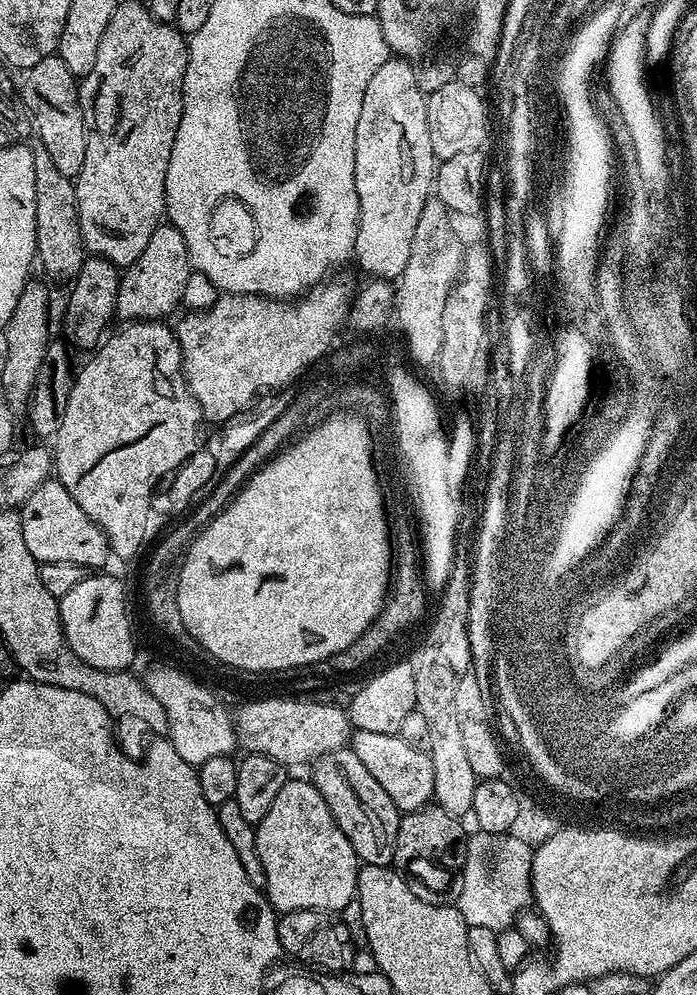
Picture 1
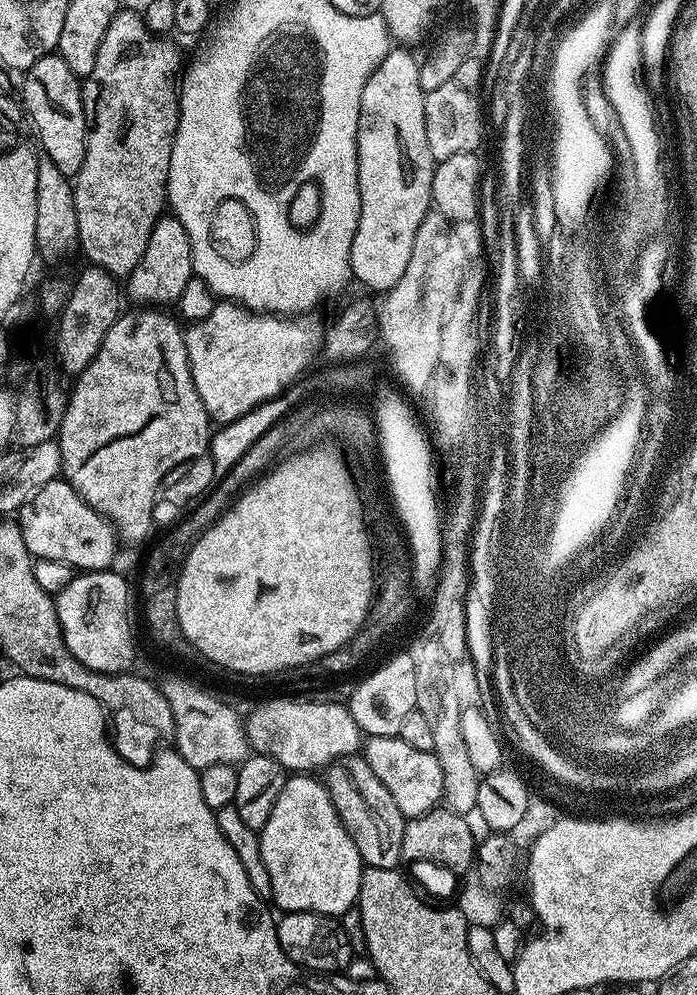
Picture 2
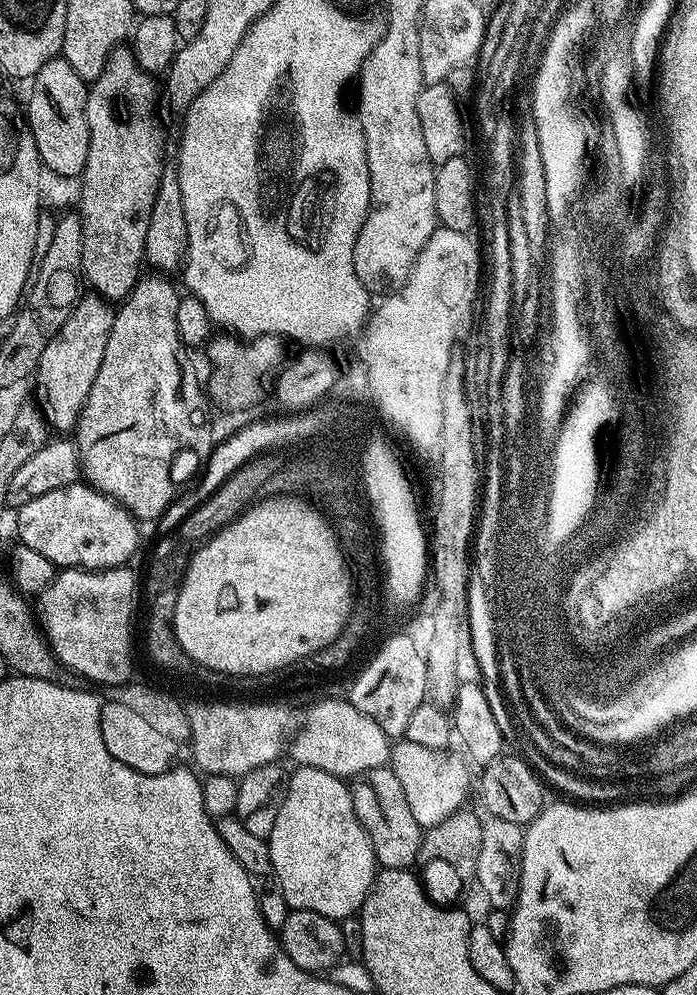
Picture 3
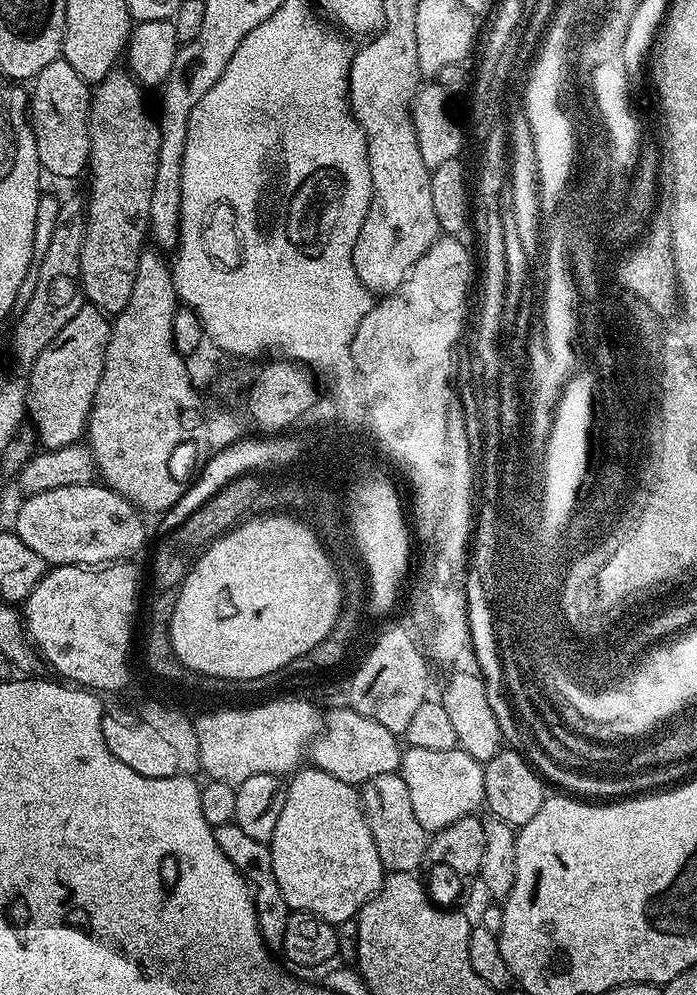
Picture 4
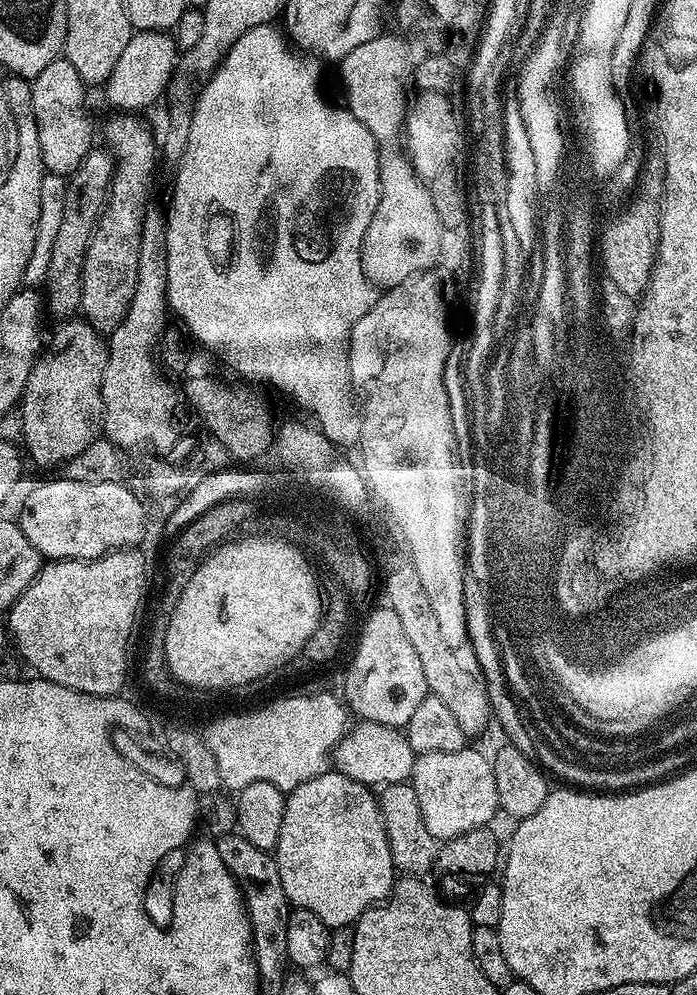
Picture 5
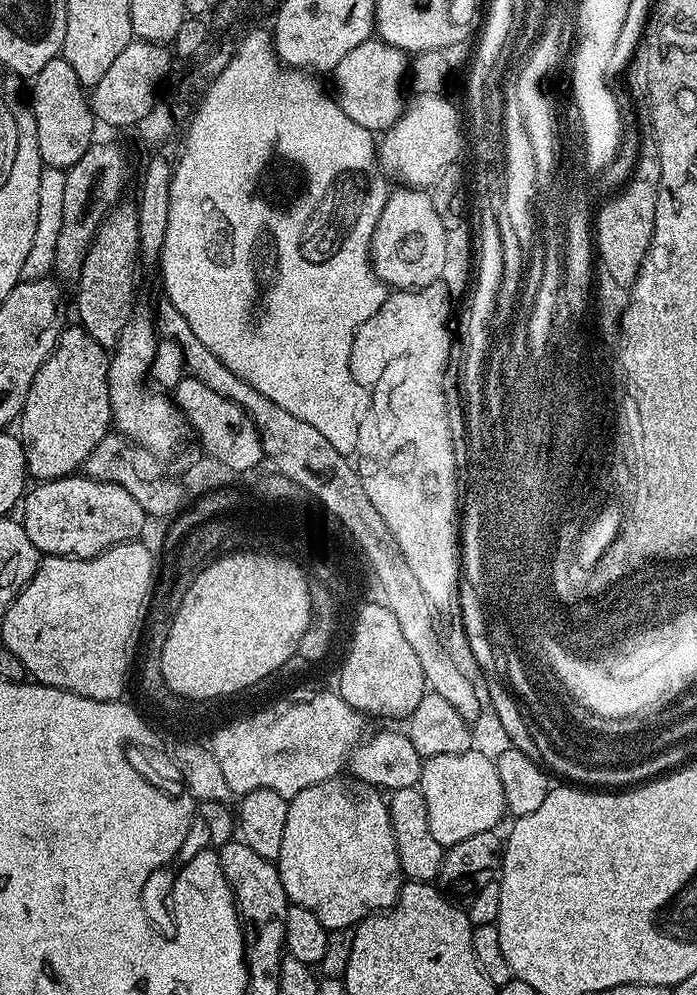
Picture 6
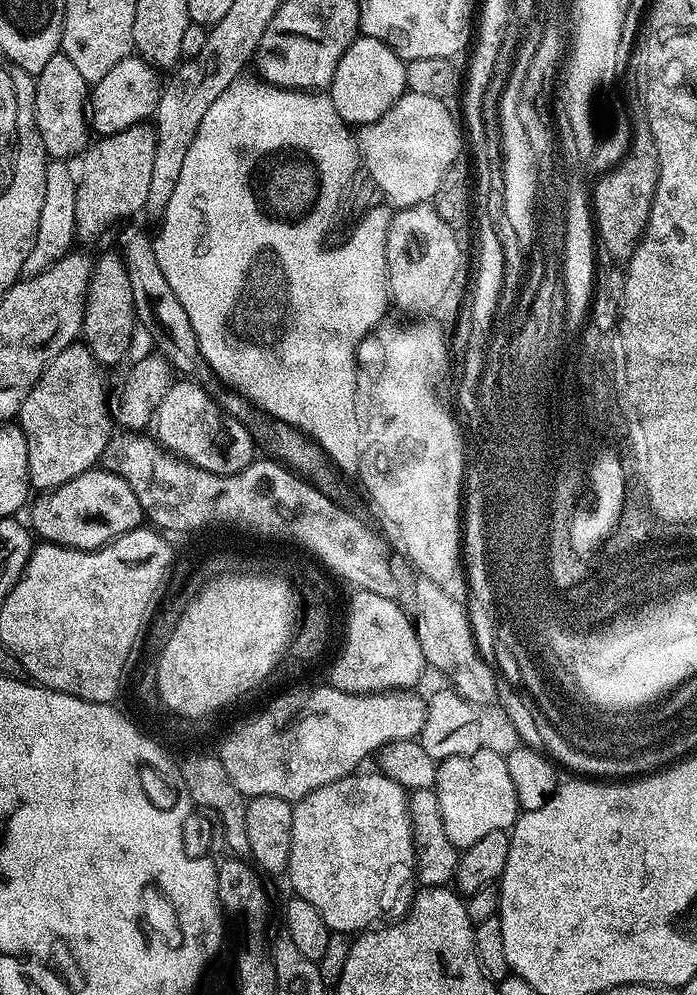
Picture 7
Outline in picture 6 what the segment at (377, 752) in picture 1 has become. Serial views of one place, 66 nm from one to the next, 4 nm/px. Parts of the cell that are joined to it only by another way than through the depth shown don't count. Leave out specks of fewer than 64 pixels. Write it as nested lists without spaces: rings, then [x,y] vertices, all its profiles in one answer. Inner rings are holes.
[[[471,750],[462,754],[438,754],[424,760],[418,789],[426,802],[430,833],[443,846],[451,846],[473,834],[491,832],[506,816],[502,781],[491,756]]]

